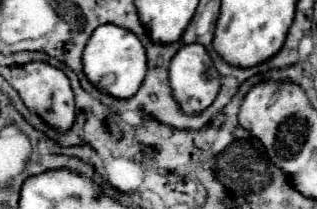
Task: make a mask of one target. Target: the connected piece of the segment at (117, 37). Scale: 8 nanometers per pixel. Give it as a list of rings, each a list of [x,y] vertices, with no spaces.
[[[104,23],[100,27],[96,27],[96,31],[92,33],[92,37],[86,43],[84,49],[84,73],[90,79],[90,83],[94,87],[98,87],[100,91],[118,97],[118,99],[128,99],[132,97],[146,75],[146,51],[144,45],[140,43],[140,39],[124,29],[124,27],[116,27],[114,23]]]

